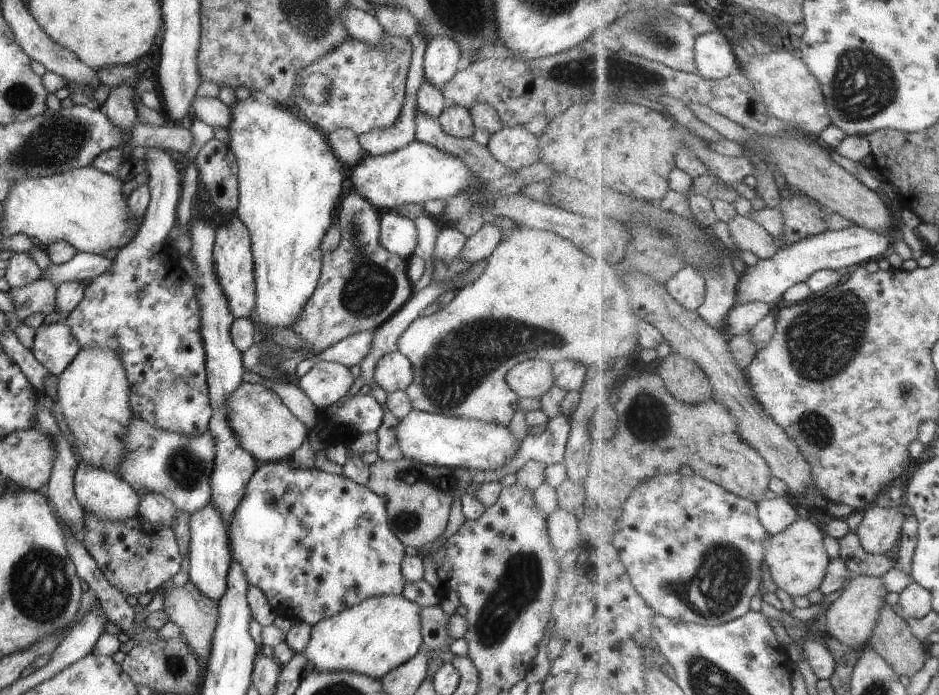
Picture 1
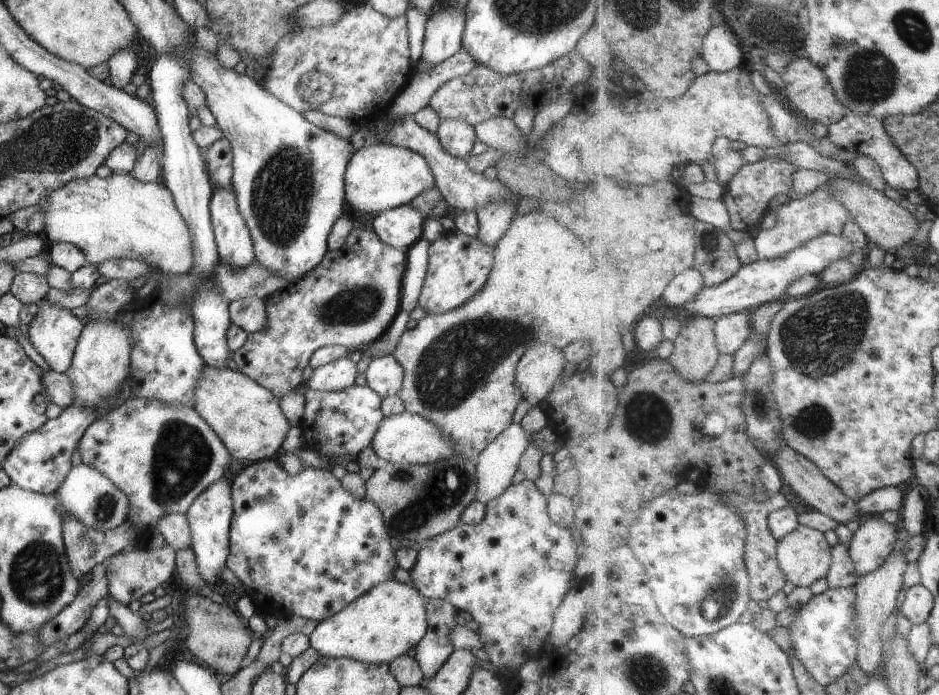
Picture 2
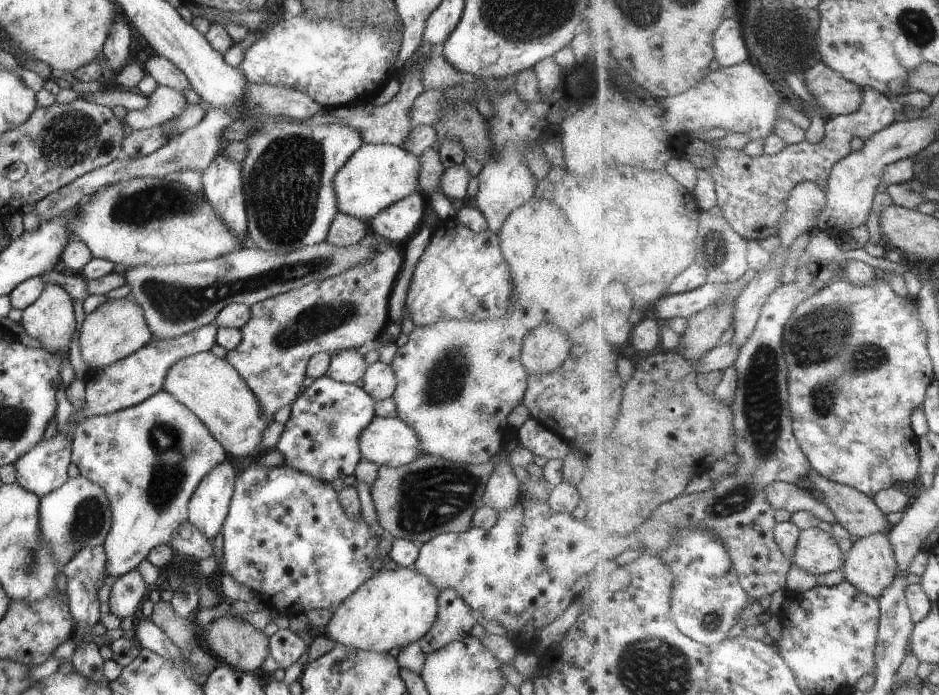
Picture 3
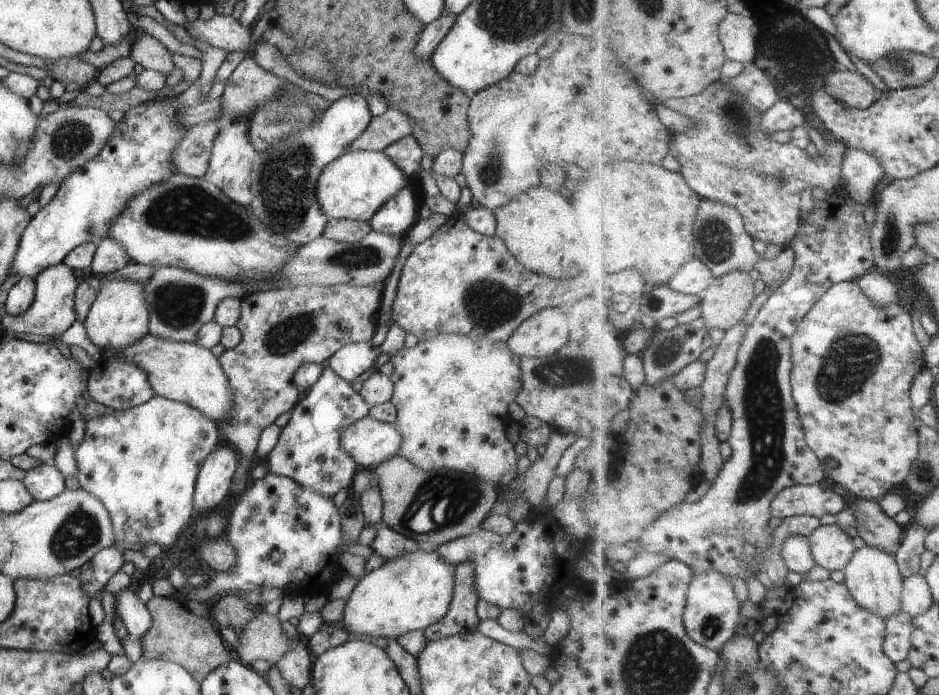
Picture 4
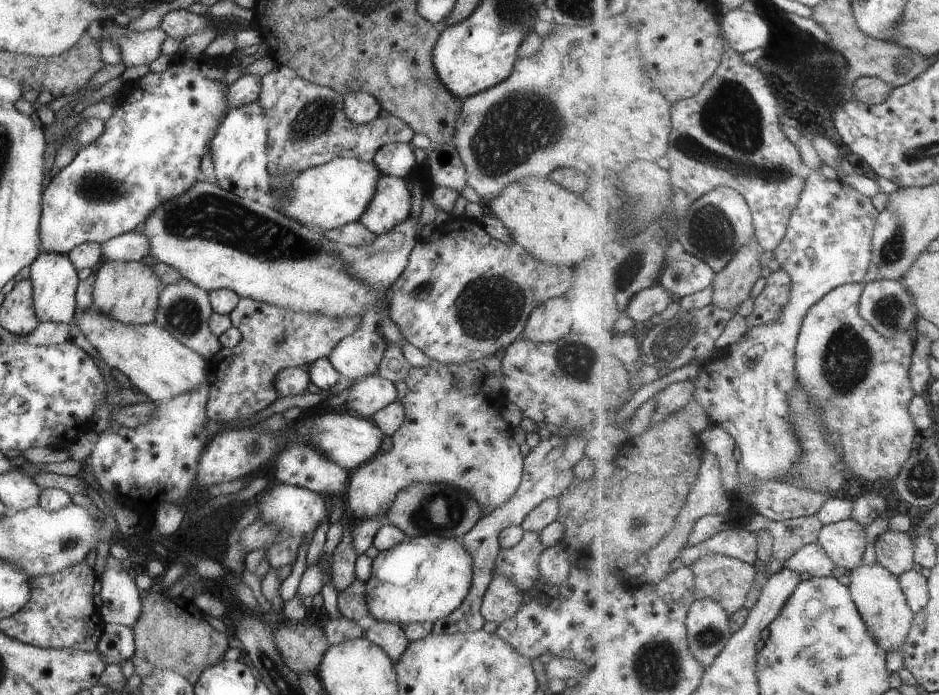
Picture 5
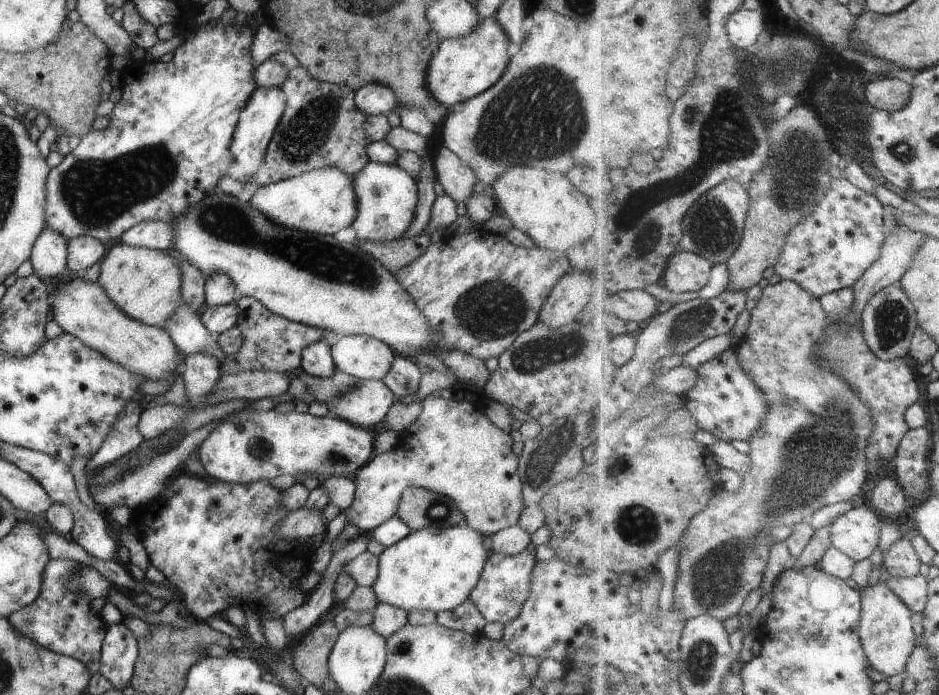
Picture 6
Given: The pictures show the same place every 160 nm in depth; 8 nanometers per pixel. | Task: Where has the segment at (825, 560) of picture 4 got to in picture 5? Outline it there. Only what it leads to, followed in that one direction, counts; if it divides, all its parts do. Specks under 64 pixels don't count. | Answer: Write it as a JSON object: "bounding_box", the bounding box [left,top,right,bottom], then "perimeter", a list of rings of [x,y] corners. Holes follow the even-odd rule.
{"bounding_box":[818,518,868,571],"perimeter":[[[853,518],[824,525],[818,543],[837,566],[852,571],[859,568],[863,562],[865,546],[868,543],[866,528]]]}

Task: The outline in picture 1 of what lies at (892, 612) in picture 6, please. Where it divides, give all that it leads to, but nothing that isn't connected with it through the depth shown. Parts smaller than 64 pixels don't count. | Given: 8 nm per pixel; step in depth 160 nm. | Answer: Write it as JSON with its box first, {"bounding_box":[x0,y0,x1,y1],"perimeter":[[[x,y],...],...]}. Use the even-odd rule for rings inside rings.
{"bounding_box":[855,503,907,554],"perimeter":[[[907,503],[891,508],[871,506],[865,510],[864,519],[860,522],[855,534],[859,537],[861,547],[869,554],[887,554],[903,536],[903,526],[907,522]]]}

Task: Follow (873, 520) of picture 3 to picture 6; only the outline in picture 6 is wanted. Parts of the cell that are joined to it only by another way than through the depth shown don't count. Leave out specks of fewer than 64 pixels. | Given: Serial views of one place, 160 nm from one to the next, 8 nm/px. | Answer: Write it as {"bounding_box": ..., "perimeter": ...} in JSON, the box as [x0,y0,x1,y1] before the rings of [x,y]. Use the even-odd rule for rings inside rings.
{"bounding_box":[883,538,921,578],"perimeter":[[[900,538],[887,550],[883,563],[890,576],[907,578],[919,575],[921,562],[913,542]]]}

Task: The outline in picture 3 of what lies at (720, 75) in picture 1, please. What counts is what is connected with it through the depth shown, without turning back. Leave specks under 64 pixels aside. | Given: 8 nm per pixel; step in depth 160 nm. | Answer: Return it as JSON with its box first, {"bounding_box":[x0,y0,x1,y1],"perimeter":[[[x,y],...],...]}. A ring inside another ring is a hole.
{"bounding_box":[714,18,749,67],"perimeter":[[[725,18],[714,32],[716,60],[723,67],[734,67],[749,60],[749,50],[743,40],[743,28],[735,19]]]}

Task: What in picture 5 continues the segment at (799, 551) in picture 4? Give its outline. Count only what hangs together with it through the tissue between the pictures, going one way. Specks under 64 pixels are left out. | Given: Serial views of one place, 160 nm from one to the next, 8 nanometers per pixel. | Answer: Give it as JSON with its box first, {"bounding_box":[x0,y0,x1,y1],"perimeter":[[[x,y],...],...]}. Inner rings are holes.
{"bounding_box":[784,543,837,577],"perimeter":[[[811,543],[787,560],[784,568],[803,572],[811,577],[832,577],[837,565],[819,543]]]}

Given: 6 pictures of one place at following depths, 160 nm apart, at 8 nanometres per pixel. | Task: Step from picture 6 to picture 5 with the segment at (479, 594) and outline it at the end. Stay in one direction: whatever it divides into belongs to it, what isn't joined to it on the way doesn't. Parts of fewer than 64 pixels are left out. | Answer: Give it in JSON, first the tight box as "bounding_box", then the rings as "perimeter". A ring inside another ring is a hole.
{"bounding_box":[481,573,523,624],"perimeter":[[[493,573],[482,596],[481,616],[485,621],[497,624],[506,621],[517,612],[523,594],[506,576]]]}

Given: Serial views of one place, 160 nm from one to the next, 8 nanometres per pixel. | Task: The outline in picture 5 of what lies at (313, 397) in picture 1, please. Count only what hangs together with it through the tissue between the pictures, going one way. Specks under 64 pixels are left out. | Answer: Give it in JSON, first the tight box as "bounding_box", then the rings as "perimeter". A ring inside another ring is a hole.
{"bounding_box":[326,329,386,379],"perimeter":[[[355,329],[341,338],[326,357],[339,375],[361,379],[375,374],[386,344],[376,331]]]}

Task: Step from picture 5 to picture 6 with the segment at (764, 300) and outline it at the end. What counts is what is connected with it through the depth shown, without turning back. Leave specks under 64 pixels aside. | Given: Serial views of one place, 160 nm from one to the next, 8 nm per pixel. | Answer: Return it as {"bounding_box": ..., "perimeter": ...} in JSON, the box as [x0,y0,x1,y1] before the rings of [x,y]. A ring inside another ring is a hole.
{"bounding_box":[671,278,876,622],"perimeter":[[[782,278],[774,286],[762,285],[761,297],[755,308],[751,311],[750,324],[736,351],[738,362],[744,368],[745,372],[766,392],[766,399],[770,403],[770,409],[766,414],[766,420],[762,422],[762,429],[759,429],[758,433],[755,433],[747,442],[749,446],[748,455],[750,456],[752,465],[746,473],[742,474],[743,486],[741,490],[738,493],[718,490],[709,506],[691,521],[690,528],[686,530],[681,542],[679,542],[679,571],[674,585],[672,598],[674,604],[671,606],[671,610],[678,611],[678,614],[682,616],[685,622],[701,615],[711,615],[714,619],[721,622],[731,619],[741,612],[742,608],[748,602],[749,596],[759,590],[759,586],[763,582],[763,572],[765,572],[767,562],[769,562],[769,550],[771,550],[770,544],[767,544],[767,541],[764,541],[759,536],[759,532],[763,528],[768,528],[767,519],[774,520],[775,524],[792,527],[803,521],[807,521],[812,514],[815,514],[815,512],[821,510],[823,507],[843,501],[850,501],[851,498],[855,498],[855,496],[859,496],[863,492],[863,484],[867,482],[865,476],[869,476],[867,462],[872,456],[870,442],[875,432],[876,420],[871,407],[857,394],[857,391],[848,383],[848,380],[842,377],[831,365],[828,365],[825,359],[820,359],[820,347],[823,346],[824,341],[830,338],[831,334],[832,320],[822,307],[820,298],[805,290],[798,282]]]}

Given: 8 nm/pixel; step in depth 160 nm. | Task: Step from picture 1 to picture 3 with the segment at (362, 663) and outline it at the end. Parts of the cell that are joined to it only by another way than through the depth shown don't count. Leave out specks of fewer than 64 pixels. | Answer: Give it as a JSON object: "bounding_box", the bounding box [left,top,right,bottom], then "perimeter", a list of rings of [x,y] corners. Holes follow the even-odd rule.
{"bounding_box":[320,565,439,653],"perimeter":[[[412,565],[398,566],[393,570],[381,568],[339,602],[329,622],[320,632],[326,634],[335,644],[348,646],[349,649],[376,653],[388,652],[394,646],[400,648],[400,646],[418,641],[429,630],[436,617],[438,607],[436,598],[439,593],[431,586],[431,581],[420,575],[420,572],[417,572]]]}

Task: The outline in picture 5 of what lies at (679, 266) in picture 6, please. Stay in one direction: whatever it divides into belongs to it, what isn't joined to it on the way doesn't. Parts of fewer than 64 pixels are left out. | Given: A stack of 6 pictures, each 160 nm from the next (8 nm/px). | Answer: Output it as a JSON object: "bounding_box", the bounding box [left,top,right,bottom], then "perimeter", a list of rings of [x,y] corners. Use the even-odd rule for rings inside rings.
{"bounding_box":[659,251,716,297],"perimeter":[[[687,251],[665,262],[659,284],[680,297],[713,286],[716,272],[700,258]]]}

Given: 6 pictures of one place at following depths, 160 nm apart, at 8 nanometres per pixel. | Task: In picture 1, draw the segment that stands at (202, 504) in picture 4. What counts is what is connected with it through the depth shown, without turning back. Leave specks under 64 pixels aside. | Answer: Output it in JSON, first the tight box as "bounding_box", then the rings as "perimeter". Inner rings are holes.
{"bounding_box":[187,504,231,602],"perimeter":[[[208,504],[199,508],[199,512],[189,516],[189,533],[187,560],[189,560],[188,576],[196,590],[207,600],[211,602],[219,601],[223,596],[226,588],[227,568],[229,568],[229,560],[231,560],[230,546],[225,538],[225,526],[223,520],[219,518],[219,512],[215,510],[215,506]]]}

